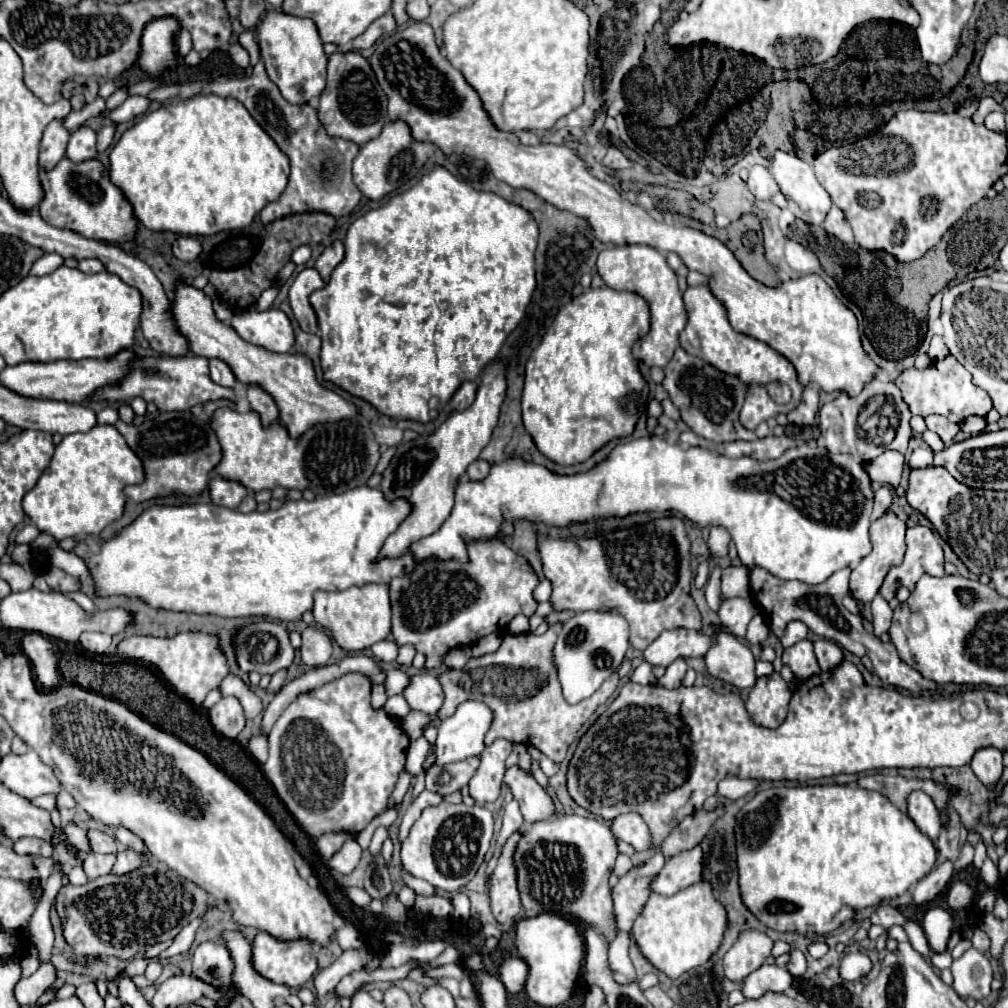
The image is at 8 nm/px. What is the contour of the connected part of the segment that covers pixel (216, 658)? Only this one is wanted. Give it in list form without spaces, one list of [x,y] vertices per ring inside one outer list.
[[[201,631],[177,633],[173,637],[153,637],[153,635],[131,635],[119,641],[117,655],[125,657],[141,657],[159,667],[161,675],[171,683],[175,693],[189,699],[195,707],[199,707],[205,695],[211,689],[217,689],[221,681],[231,673],[227,665],[225,651],[219,647],[217,635],[205,635]]]

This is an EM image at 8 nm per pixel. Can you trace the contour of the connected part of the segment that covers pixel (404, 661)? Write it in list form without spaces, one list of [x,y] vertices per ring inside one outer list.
[[[401,645],[401,647],[399,647],[399,655],[397,655],[395,661],[397,661],[399,665],[411,665],[413,657],[415,657],[413,645]]]

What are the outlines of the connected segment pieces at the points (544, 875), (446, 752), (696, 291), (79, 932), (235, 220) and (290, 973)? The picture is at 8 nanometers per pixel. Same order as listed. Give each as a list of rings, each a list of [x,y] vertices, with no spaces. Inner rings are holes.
[[[557,815],[547,821],[535,821],[521,829],[521,839],[515,845],[513,865],[517,871],[517,889],[521,895],[523,909],[531,913],[559,913],[571,919],[581,921],[583,925],[591,925],[601,931],[607,941],[613,941],[617,929],[613,929],[613,901],[609,901],[609,873],[615,865],[617,847],[611,829],[593,817],[579,815]]]
[[[465,701],[457,711],[439,723],[435,741],[435,763],[449,765],[479,755],[485,749],[483,737],[489,731],[493,713],[481,701]]]
[[[707,285],[689,287],[683,293],[683,303],[685,303],[685,309],[687,309],[687,325],[681,331],[681,335],[679,335],[679,345],[687,353],[691,353],[691,355],[703,359],[705,363],[713,365],[721,373],[735,375],[749,389],[747,395],[745,395],[745,403],[741,407],[741,413],[739,413],[741,425],[745,425],[747,429],[755,429],[761,421],[767,421],[769,417],[777,417],[779,413],[789,413],[791,409],[795,409],[799,405],[801,393],[803,393],[803,385],[799,383],[797,371],[791,365],[791,361],[785,359],[775,349],[771,349],[767,343],[733,331],[733,327],[727,321],[725,307],[713,297],[713,293],[709,291]],[[771,382],[787,383],[791,387],[791,391],[793,391],[791,403],[777,405],[769,397],[765,385]]]
[[[141,865],[139,869],[127,875],[105,875],[89,881],[85,887],[63,887],[57,895],[57,913],[63,923],[63,933],[67,943],[77,955],[93,955],[93,957],[119,957],[131,959],[141,953],[149,941],[149,945],[157,941],[173,939],[189,921],[203,915],[209,903],[209,895],[197,887],[195,883],[179,877],[175,871],[167,867],[151,867]]]
[[[197,95],[193,99],[187,99],[179,103],[177,107],[159,107],[157,111],[147,113],[139,123],[135,123],[131,129],[127,129],[117,145],[111,149],[111,181],[127,195],[127,201],[133,207],[135,217],[151,231],[171,231],[177,235],[215,235],[219,231],[233,231],[233,229],[245,229],[253,223],[255,215],[269,203],[277,201],[281,193],[285,191],[287,177],[289,177],[289,157],[277,147],[277,143],[257,125],[257,121],[249,115],[249,111],[233,97],[219,97],[219,95]]]
[[[257,933],[251,945],[253,969],[273,983],[297,989],[303,987],[317,969],[315,957],[305,957],[301,941],[277,941],[267,933]]]

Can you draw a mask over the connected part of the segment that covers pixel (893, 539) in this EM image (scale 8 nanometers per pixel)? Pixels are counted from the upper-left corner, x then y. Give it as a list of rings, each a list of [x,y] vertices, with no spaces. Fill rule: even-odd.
[[[887,511],[877,521],[873,521],[869,533],[871,533],[873,551],[867,557],[863,557],[861,563],[851,571],[851,583],[849,583],[851,595],[861,603],[869,603],[877,595],[887,571],[893,565],[899,565],[905,555],[905,521],[901,521],[893,511]]]

